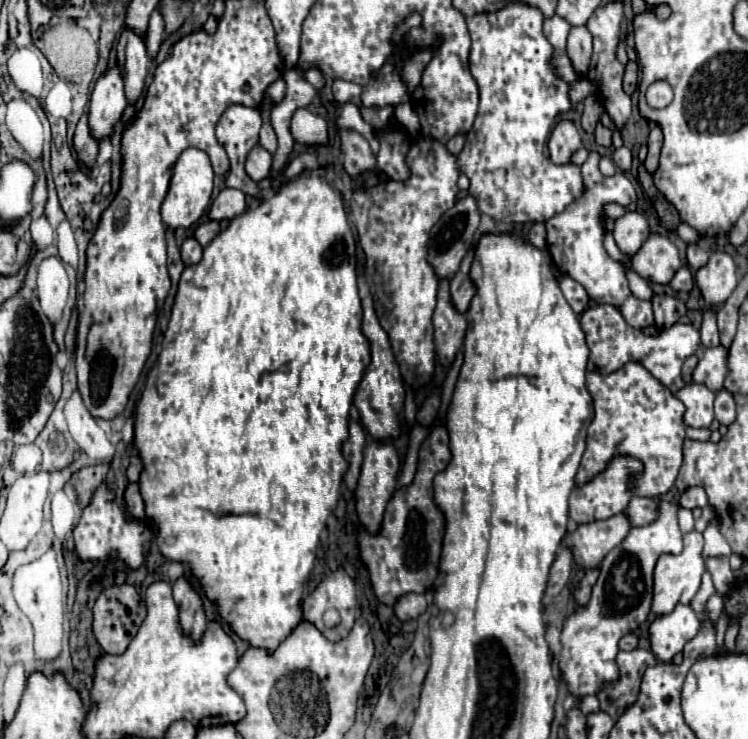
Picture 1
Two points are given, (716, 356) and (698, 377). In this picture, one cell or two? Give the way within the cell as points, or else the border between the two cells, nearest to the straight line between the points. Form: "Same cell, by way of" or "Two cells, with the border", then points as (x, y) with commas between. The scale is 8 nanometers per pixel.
Same cell, by way of (700, 372)

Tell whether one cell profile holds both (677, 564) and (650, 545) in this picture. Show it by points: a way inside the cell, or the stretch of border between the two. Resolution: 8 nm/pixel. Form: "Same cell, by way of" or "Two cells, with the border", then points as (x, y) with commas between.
Two cells, with the border (652, 612), (654, 572), (657, 561), (659, 560), (659, 557), (661, 557), (661, 555), (678, 555), (683, 550), (682, 534)

